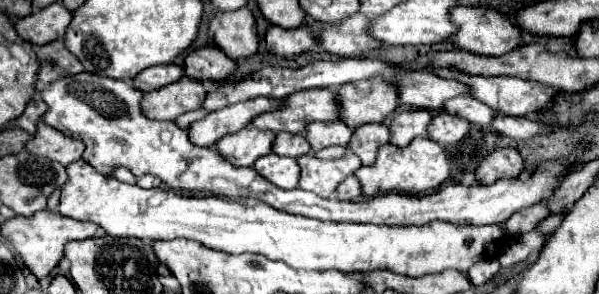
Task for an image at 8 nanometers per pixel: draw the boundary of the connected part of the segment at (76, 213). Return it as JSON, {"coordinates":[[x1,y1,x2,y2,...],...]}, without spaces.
{"coordinates":[[83,159,67,165,67,175,69,179,61,189,59,213,75,221,91,221,99,225,99,229,103,229,107,235,137,239,187,237,203,243,205,247,221,249,227,253,259,253,271,261,285,261,295,269,339,269,345,273,369,273,375,269,389,269,393,273,409,277,439,273,443,269,469,271,469,267,479,263,481,259,495,257,495,241,501,241,507,235,505,225,473,227,471,223,467,223,467,227,455,227,455,223,427,223,427,227,379,227,373,223,323,223,319,219,307,219,299,215,287,215,285,211,275,211,275,207,267,207,267,203,257,203,251,207,237,201,227,201,217,195,179,195,163,187,143,189,139,185,129,185,113,177,105,177]]}

